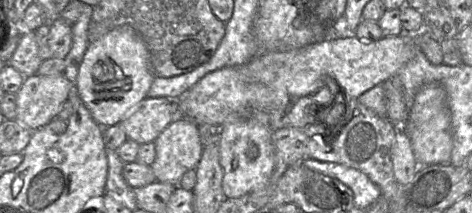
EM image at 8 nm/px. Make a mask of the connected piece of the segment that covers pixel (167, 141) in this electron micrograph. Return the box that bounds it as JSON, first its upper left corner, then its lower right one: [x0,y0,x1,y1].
[150,115,203,186]

